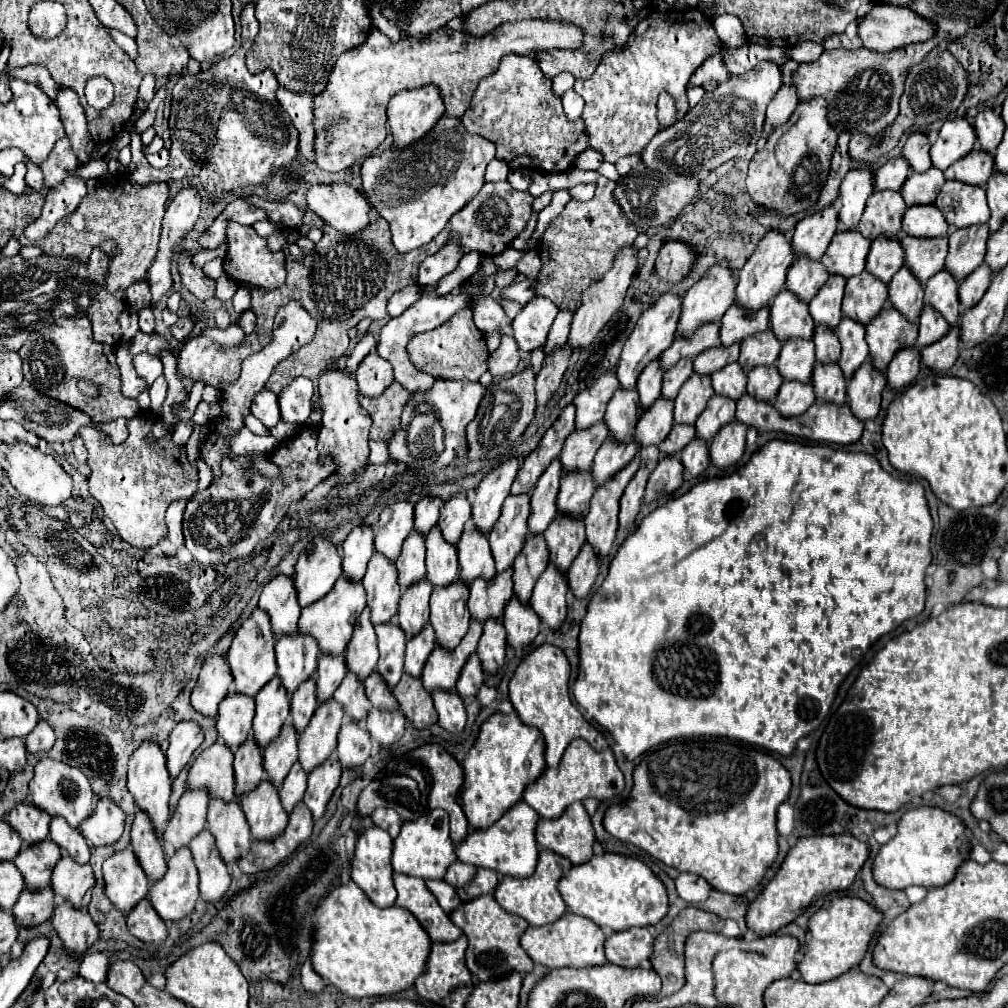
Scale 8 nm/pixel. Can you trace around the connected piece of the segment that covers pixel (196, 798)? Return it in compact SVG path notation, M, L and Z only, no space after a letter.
M184 791L184 795L178 801L174 817L168 821L164 841L174 849L188 847L190 841L206 825L208 801L210 797L206 795L206 791Z

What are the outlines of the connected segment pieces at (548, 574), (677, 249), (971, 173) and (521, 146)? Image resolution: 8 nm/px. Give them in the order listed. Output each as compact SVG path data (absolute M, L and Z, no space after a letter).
M550 563L548 571L542 573L542 579L538 579L534 587L530 605L538 613L540 621L552 631L558 631L566 619L566 595L566 577L558 573L556 567Z
M668 241L660 247L654 273L666 283L680 283L698 261L698 251L684 241Z
M974 149L970 151L970 155L966 155L966 159L954 163L954 167L948 167L944 171L944 177L948 181L956 179L968 185L984 185L992 173L994 173L994 157L990 153Z
M530 55L502 57L496 73L488 75L486 79L482 79L478 83L472 103L466 109L466 113L462 115L462 123L468 133L478 133L478 135L490 139L496 145L496 157L508 161L508 165L512 169L528 167L532 171L546 171L546 173L568 171L568 167L572 167L572 163L574 163L574 157L588 147L586 135L584 135L584 123L566 119L560 99L552 93L552 81L548 77L544 77L536 59Z

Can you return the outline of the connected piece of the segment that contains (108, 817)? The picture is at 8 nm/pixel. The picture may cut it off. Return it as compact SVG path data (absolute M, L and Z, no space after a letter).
M100 799L94 815L86 819L86 823L82 823L80 827L80 833L84 835L90 847L112 845L122 837L122 831L124 815L110 799Z

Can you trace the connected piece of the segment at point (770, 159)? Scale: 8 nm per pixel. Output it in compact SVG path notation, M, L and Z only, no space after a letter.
M800 101L788 123L776 127L766 147L750 161L746 187L752 201L768 211L780 211L786 217L812 209L826 183L836 139L838 135L826 119L826 101Z

